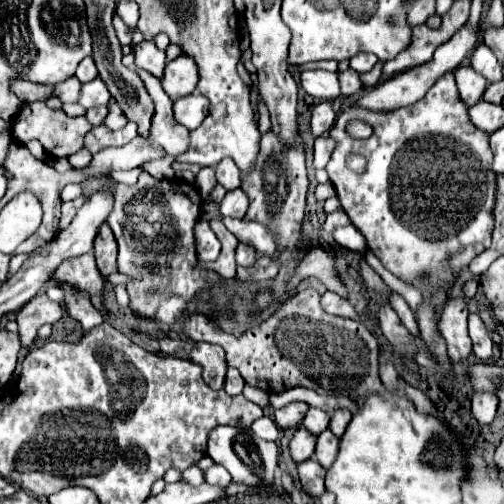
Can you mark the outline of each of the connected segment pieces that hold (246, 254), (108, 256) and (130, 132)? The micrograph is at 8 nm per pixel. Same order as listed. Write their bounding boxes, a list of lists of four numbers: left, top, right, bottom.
[[236,241,256,269],[94,223,118,277],[84,123,136,153]]

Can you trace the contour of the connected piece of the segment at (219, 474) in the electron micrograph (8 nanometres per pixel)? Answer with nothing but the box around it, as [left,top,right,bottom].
[204,465,230,487]

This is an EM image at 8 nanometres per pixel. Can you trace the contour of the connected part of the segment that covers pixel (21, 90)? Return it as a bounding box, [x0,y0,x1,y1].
[12,79,52,101]

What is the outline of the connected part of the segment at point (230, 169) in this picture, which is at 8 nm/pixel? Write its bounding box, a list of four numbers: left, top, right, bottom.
[214,159,240,189]

